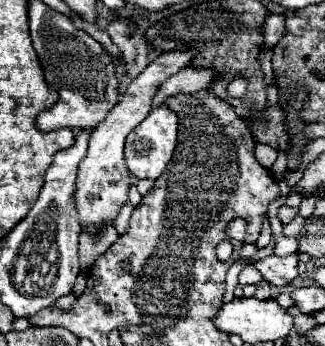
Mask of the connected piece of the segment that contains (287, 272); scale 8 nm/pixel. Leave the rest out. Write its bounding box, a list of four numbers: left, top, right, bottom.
[255,255,297,287]

